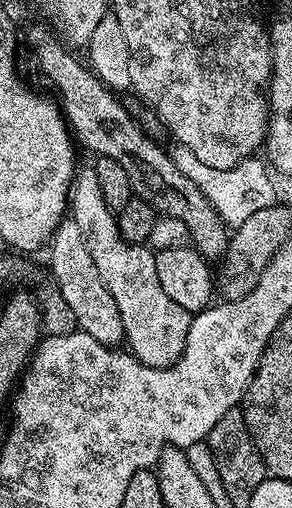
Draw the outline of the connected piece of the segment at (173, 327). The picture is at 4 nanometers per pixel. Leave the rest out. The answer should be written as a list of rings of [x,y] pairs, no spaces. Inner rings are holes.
[[[81,166],[72,180],[70,217],[82,232],[86,249],[94,257],[94,266],[117,306],[127,350],[146,367],[169,367],[177,363],[186,345],[190,313],[166,297],[162,281],[158,281],[155,254],[147,246],[127,243],[120,235],[116,215],[102,197],[95,166]]]

